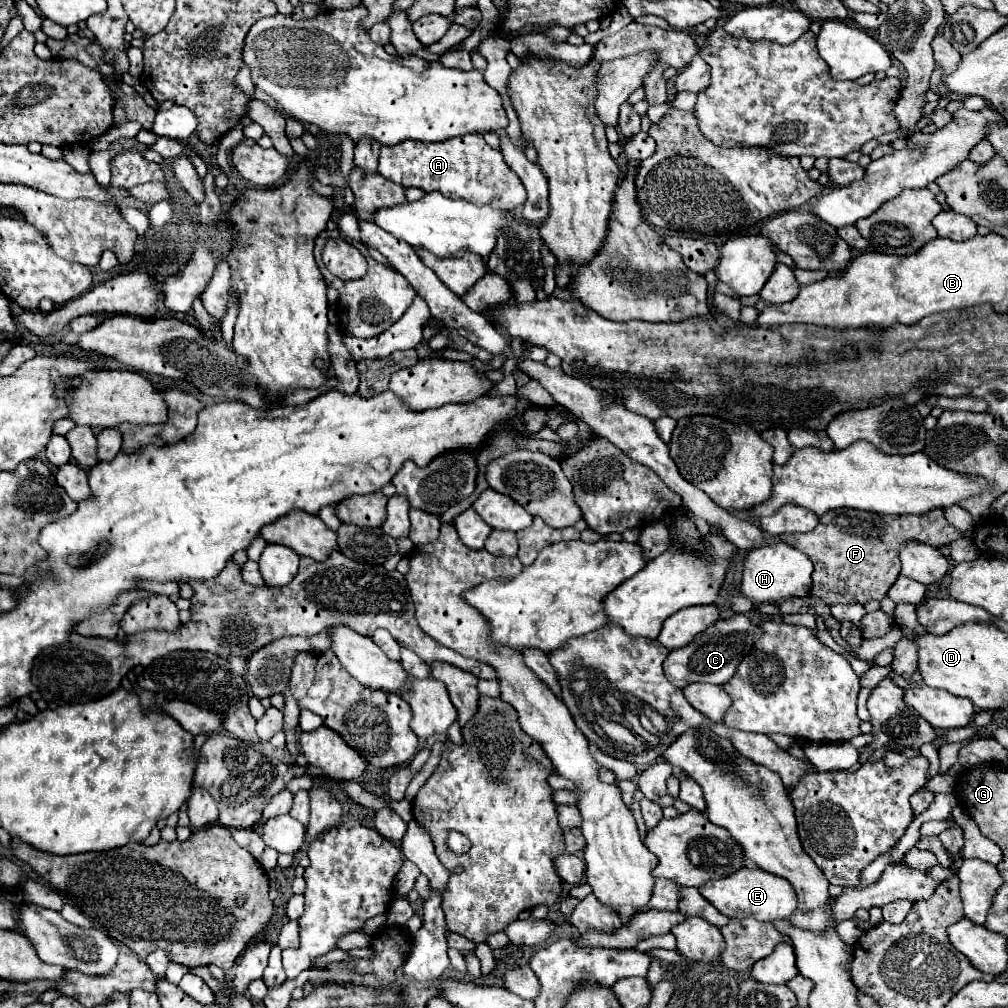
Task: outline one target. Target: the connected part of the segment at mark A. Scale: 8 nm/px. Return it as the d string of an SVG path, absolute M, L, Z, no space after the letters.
M458 136L444 142L404 140L394 146L382 146L378 172L402 186L416 186L424 192L442 192L452 200L466 200L476 206L492 206L498 210L520 208L526 202L526 190L520 178L508 168L502 154L490 148L482 136Z

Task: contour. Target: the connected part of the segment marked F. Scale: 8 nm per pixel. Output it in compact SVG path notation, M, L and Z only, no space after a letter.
M840 508L840 510L830 510L828 514L824 514L816 530L808 534L784 534L780 538L782 542L786 542L788 546L794 546L796 550L804 552L812 560L814 564L812 590L810 590L812 598L818 598L826 606L832 606L832 604L862 604L864 606L870 600L882 600L886 592L890 590L890 586L896 582L900 574L898 552L900 552L902 542L912 540L912 542L934 546L934 548L942 548L962 536L966 534L946 522L942 508L930 510L926 514L902 514L902 516L880 516L880 514L864 512L864 510Z

